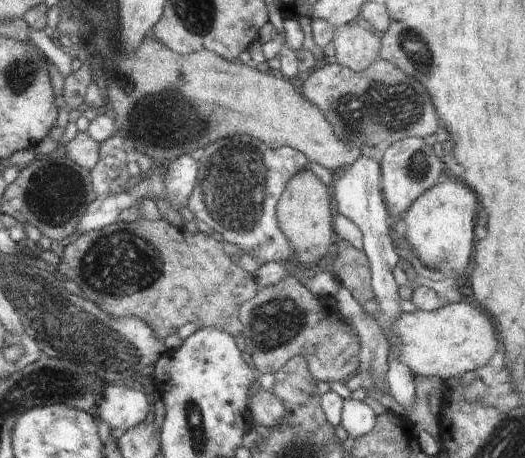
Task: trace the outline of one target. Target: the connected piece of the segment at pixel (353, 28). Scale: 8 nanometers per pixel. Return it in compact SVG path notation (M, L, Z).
M356 21L335 27L331 43L335 49L337 64L349 67L353 71L363 71L367 65L380 58L380 38L373 30L357 25Z

